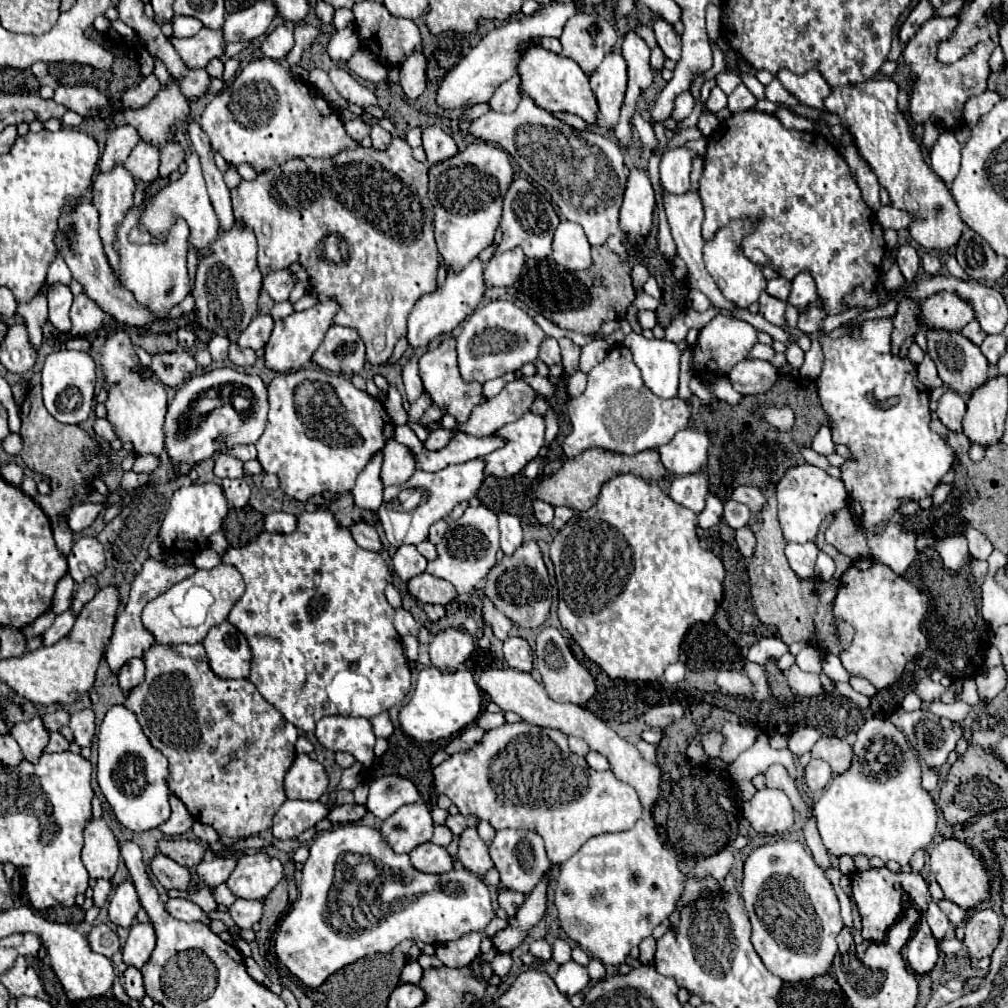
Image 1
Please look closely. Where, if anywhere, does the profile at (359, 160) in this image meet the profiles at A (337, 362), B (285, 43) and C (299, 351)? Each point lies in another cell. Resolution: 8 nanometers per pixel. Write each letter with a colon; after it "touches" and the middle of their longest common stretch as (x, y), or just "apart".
A: touches (358, 336)
B: apart
C: touches (335, 303)

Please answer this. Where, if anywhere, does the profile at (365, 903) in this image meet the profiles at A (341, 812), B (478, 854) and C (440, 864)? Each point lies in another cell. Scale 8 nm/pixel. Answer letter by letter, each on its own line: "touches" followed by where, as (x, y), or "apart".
A: touches (343, 822)
B: touches (469, 870)
C: touches (427, 872)

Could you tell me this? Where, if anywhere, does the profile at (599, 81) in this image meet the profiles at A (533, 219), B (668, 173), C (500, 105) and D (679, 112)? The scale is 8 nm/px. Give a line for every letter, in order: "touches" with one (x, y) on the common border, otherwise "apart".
A: apart
B: apart
C: apart
D: apart

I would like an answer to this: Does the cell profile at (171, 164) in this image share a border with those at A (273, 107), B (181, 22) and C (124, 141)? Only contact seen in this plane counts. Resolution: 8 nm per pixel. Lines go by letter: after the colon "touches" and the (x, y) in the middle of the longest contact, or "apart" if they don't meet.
A: apart
B: apart
C: apart

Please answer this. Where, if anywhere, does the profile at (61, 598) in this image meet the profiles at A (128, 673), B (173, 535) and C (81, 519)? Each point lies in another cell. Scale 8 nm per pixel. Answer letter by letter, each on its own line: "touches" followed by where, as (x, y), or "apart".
A: apart
B: apart
C: apart

